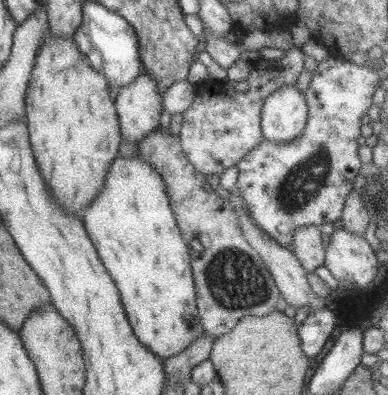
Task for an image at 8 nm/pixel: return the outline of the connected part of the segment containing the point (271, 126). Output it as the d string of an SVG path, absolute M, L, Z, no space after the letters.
M280 86L264 98L260 112L263 139L288 142L299 137L307 118L304 94L294 86Z

